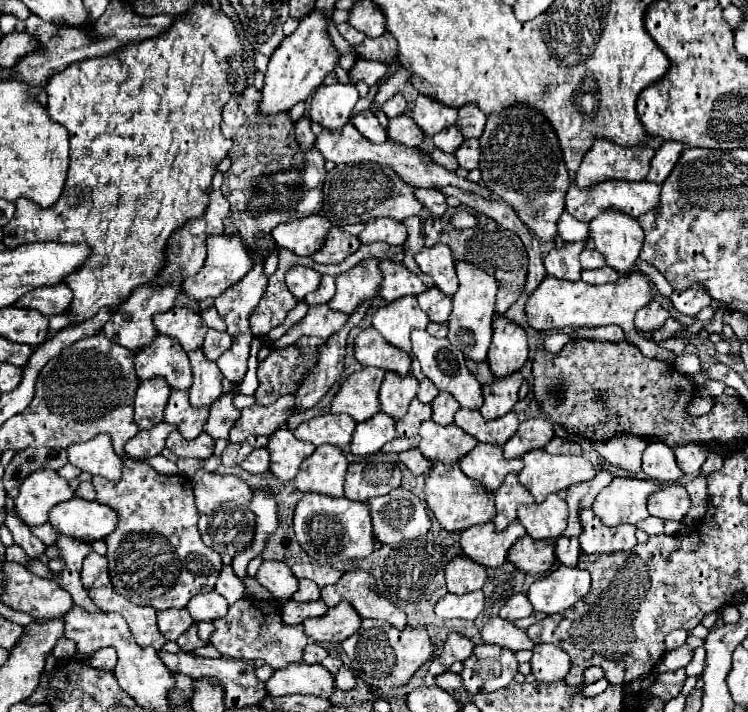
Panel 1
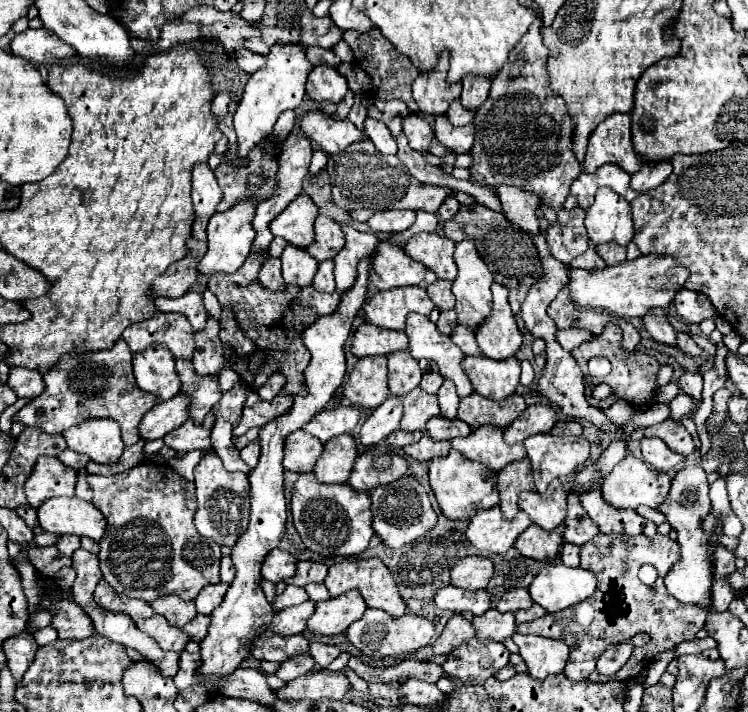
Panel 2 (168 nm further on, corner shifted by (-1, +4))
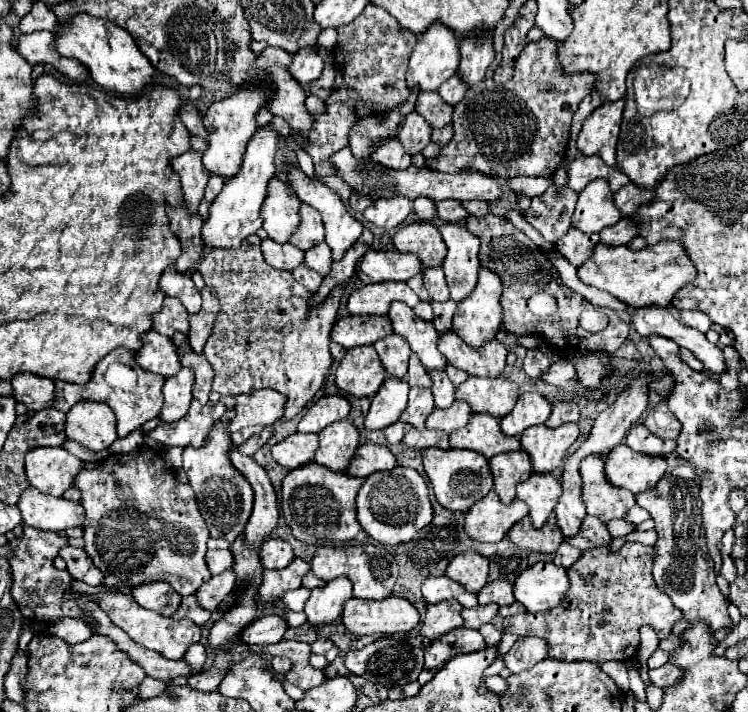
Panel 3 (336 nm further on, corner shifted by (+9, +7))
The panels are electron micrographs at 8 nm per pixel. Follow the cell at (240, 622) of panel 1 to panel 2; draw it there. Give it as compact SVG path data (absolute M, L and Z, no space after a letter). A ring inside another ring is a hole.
M296 656L296 658L288 660L288 662L284 662L284 664L280 666L280 670L276 672L276 676L278 676L280 680L290 682L290 680L294 680L294 678L298 678L298 676L310 672L312 668L314 668L312 656Z

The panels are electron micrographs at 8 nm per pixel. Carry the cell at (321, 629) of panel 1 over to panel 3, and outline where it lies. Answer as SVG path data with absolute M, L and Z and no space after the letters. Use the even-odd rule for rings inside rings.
M338 577L326 583L322 589L314 589L306 601L304 613L310 625L326 625L342 615L346 601L352 599L352 585L346 577Z

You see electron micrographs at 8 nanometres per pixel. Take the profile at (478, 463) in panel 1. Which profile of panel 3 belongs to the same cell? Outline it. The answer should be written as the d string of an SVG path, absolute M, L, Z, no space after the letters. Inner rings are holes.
M486 413L472 415L466 427L450 433L450 445L454 449L478 451L486 459L520 449L518 437L506 437L500 431L500 421L496 417L488 417Z

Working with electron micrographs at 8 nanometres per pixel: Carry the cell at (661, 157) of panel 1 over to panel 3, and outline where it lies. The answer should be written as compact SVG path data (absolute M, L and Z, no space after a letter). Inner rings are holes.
M630 181L628 185L620 187L618 193L614 193L614 203L618 205L618 209L622 209L622 215L630 215L638 205L648 203L652 197L654 189L642 189Z

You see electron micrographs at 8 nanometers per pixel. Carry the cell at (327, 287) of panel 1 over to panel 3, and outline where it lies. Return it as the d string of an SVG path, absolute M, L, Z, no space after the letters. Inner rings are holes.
M326 243L316 245L314 249L306 251L306 265L310 269L314 269L316 273L320 273L322 277L326 277L326 273L330 273L332 267L332 251Z

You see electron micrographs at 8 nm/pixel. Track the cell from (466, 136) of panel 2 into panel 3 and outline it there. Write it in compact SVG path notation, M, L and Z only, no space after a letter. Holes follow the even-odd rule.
M420 93L416 111L432 125L432 129L442 129L452 123L452 107L446 105L438 93Z

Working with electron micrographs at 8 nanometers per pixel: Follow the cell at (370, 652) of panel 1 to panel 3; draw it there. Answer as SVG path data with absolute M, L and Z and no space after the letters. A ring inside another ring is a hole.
M352 597L344 605L342 623L354 635L408 635L420 623L420 615L402 597L384 601Z

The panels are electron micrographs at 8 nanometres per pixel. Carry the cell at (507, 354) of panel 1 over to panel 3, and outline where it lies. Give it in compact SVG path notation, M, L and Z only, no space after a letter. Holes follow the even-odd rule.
M480 269L478 285L476 285L472 297L466 297L466 301L458 303L458 309L456 309L454 321L452 321L452 329L472 349L482 349L488 341L494 341L498 331L502 329L500 293L502 293L500 277L496 273L492 273L492 271L488 271L488 269Z

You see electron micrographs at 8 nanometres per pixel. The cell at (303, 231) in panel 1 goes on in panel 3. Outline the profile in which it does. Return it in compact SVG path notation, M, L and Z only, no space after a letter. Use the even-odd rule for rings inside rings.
M274 177L270 179L268 195L260 209L264 219L262 229L276 243L288 243L300 225L300 199L290 191L288 183Z

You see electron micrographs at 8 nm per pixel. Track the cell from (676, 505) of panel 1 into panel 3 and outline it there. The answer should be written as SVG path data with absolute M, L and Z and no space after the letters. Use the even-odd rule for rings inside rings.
M664 475L662 481L658 481L658 485L652 491L638 493L636 503L652 515L658 531L658 543L656 543L658 549L656 549L656 559L652 569L656 585L664 593L668 593L672 603L684 613L684 619L690 625L706 623L712 633L730 627L732 621L726 611L728 601L716 585L714 563L706 553L706 541L702 545L700 485L696 481Z

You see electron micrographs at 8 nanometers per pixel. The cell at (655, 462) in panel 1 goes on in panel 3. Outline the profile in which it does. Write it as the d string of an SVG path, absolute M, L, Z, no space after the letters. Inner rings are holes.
M634 425L628 431L626 445L630 449L638 451L638 453L652 455L652 457L668 457L676 449L676 443L674 441L662 441L662 439L654 437L644 425Z

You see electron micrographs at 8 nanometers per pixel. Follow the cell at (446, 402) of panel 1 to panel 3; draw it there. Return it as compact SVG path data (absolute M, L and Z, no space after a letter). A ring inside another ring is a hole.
M432 371L430 373L434 385L432 385L432 393L434 393L434 401L438 409L448 409L454 403L454 393L456 387L452 385L452 381L448 379L446 371Z

